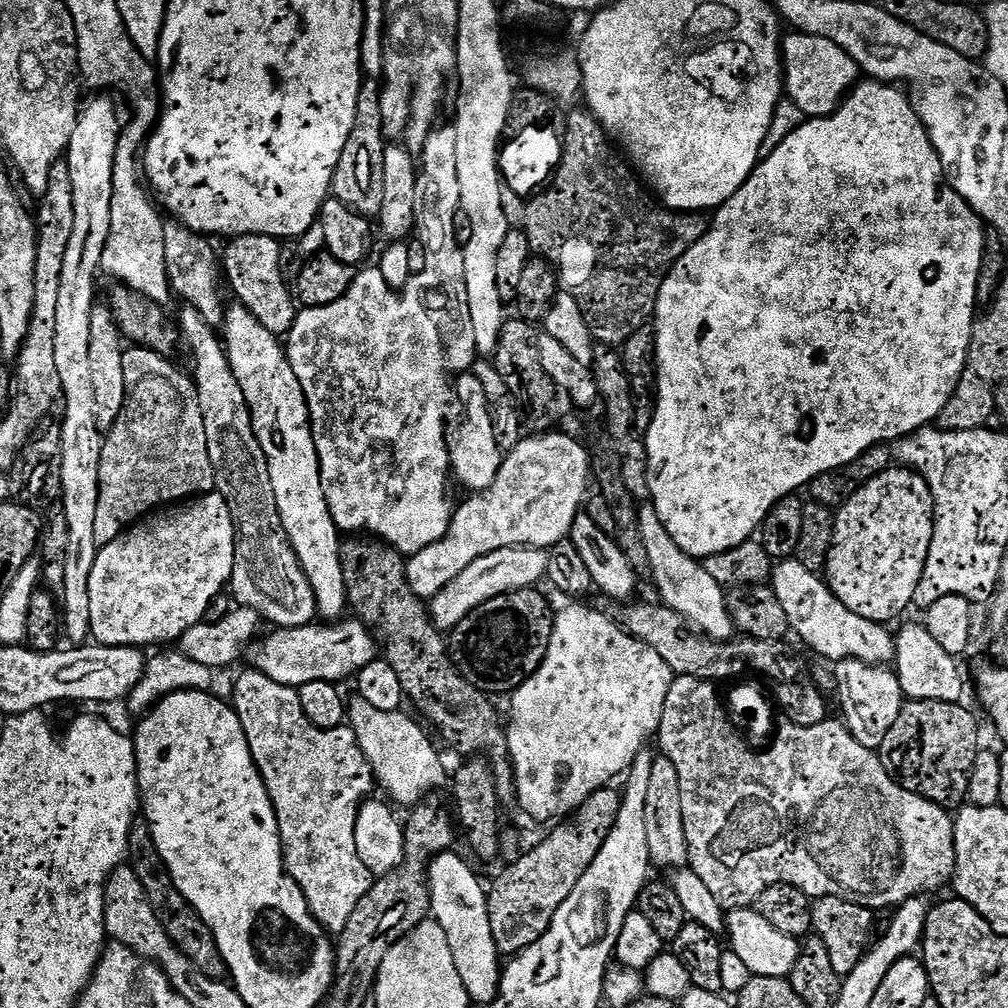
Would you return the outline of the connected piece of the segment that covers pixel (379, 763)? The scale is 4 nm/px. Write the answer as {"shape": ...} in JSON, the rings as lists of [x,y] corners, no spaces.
{"shape":[[[359,698],[349,699],[346,704],[347,723],[354,730],[368,765],[372,768],[375,783],[379,787],[381,784],[397,805],[415,806],[425,796],[433,795],[440,790],[436,788],[443,786],[444,764],[440,761],[439,750],[424,733],[425,725],[419,719],[411,720],[406,713],[404,710],[376,710],[374,706],[370,706],[370,702]]]}

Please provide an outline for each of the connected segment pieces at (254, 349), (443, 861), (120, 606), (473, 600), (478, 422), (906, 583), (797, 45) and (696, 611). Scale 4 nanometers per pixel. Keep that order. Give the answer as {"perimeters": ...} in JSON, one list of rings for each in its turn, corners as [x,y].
{"perimeters":[[[[236,302],[233,305],[233,308],[231,305],[224,314],[222,343],[227,351],[234,378],[238,386],[242,386],[246,406],[252,415],[254,434],[262,446],[262,454],[266,454],[268,459],[270,482],[274,486],[274,498],[278,502],[278,514],[282,518],[284,532],[316,595],[316,611],[325,621],[336,622],[345,615],[349,607],[340,557],[342,533],[330,514],[330,506],[326,506],[326,494],[322,490],[320,477],[320,459],[314,446],[312,422],[308,419],[308,403],[302,394],[298,374],[294,374],[288,361],[285,345],[270,330],[266,330],[266,326],[262,326],[258,318],[254,318],[254,314],[250,314],[250,310],[244,308],[243,304]]],[[[449,850],[441,852],[440,855],[432,858],[432,863],[428,865],[428,889],[430,890],[430,898],[432,899],[431,915],[436,919],[438,924],[442,926],[442,930],[446,930],[446,942],[450,942],[450,954],[454,954],[454,966],[458,970],[458,974],[462,977],[462,986],[466,986],[469,1001],[480,1003],[480,1006],[486,1006],[492,1000],[496,999],[496,995],[500,992],[500,973],[502,971],[502,957],[498,946],[494,942],[494,934],[490,930],[490,914],[488,913],[488,893],[485,885],[480,885],[480,880],[476,877],[476,872],[463,860],[460,856],[455,856],[455,851]]],[[[218,491],[206,492],[202,496],[194,496],[183,502],[177,502],[171,506],[165,506],[139,520],[135,524],[131,525],[123,534],[120,535],[117,540],[110,542],[109,544],[103,545],[97,551],[96,561],[94,562],[94,570],[90,570],[90,626],[92,627],[91,639],[97,644],[105,644],[106,646],[126,646],[127,648],[134,648],[137,646],[145,646],[144,644],[160,644],[156,646],[164,646],[167,640],[172,640],[172,642],[179,641],[182,634],[186,634],[186,630],[190,630],[190,626],[199,624],[203,620],[206,614],[207,608],[210,606],[214,598],[225,591],[226,585],[231,581],[232,571],[234,570],[234,550],[236,549],[236,523],[232,520],[232,515],[230,514],[230,506],[226,506],[226,498],[222,498],[222,494]]],[[[503,548],[494,550],[466,566],[454,582],[450,582],[441,590],[437,596],[430,601],[430,615],[437,628],[441,630],[451,630],[470,614],[482,602],[490,602],[490,598],[498,598],[498,594],[506,594],[514,590],[531,588],[539,585],[539,580],[543,581],[548,575],[548,554],[542,548]]],[[[461,374],[454,380],[454,400],[460,403],[460,425],[455,425],[448,441],[448,453],[452,463],[452,472],[465,484],[469,493],[485,492],[498,478],[502,459],[502,450],[495,441],[496,421],[494,409],[486,400],[482,385],[473,374]]],[[[893,466],[886,469],[878,478],[870,478],[855,494],[850,497],[836,512],[836,525],[834,526],[834,538],[832,549],[828,555],[828,566],[826,569],[826,583],[832,589],[833,594],[854,614],[866,618],[870,622],[878,622],[885,626],[891,625],[891,620],[896,620],[909,607],[913,607],[918,590],[918,582],[922,582],[922,570],[926,566],[926,558],[930,554],[930,542],[934,534],[934,522],[936,521],[936,507],[934,498],[927,480],[919,472],[903,466]]],[[[803,34],[785,35],[782,40],[782,79],[787,99],[802,110],[805,117],[828,116],[840,107],[841,100],[861,79],[859,66],[830,38],[805,36]]],[[[645,503],[640,508],[640,533],[646,545],[647,571],[652,572],[652,580],[660,591],[659,599],[667,608],[673,608],[682,618],[688,621],[697,632],[708,636],[711,640],[730,640],[737,635],[736,623],[728,613],[728,597],[710,574],[706,574],[703,563],[695,556],[687,556],[670,538],[666,526],[662,526],[662,518],[658,518],[658,510]]]]}

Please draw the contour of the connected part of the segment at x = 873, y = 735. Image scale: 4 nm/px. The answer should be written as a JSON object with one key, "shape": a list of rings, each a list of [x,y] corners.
{"shape":[[[846,659],[835,665],[834,684],[840,687],[840,708],[844,711],[843,723],[847,724],[850,734],[862,746],[873,750],[890,734],[890,726],[898,722],[898,714],[906,702],[900,680],[891,667],[867,664],[861,660]]]}

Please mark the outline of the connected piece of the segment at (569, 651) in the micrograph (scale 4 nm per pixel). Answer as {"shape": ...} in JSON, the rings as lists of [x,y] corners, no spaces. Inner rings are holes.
{"shape":[[[572,602],[569,608],[564,608],[555,613],[556,621],[550,638],[548,653],[538,670],[515,692],[511,693],[512,721],[507,721],[506,731],[508,733],[508,755],[512,757],[512,769],[516,772],[516,798],[519,807],[524,807],[528,816],[536,820],[548,820],[551,816],[560,816],[567,808],[575,809],[584,803],[585,798],[594,794],[599,788],[611,785],[615,776],[623,777],[628,769],[632,767],[634,758],[639,752],[645,751],[648,739],[655,737],[660,730],[662,722],[662,710],[666,706],[666,694],[670,694],[674,674],[654,650],[640,640],[635,640],[628,635],[611,615],[603,616],[592,608],[583,608],[583,603]]]}

